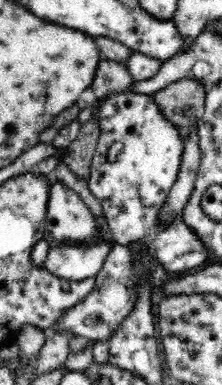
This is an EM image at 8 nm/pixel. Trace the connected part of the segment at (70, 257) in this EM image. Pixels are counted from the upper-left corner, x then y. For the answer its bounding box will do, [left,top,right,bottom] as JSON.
[40,240,113,281]

